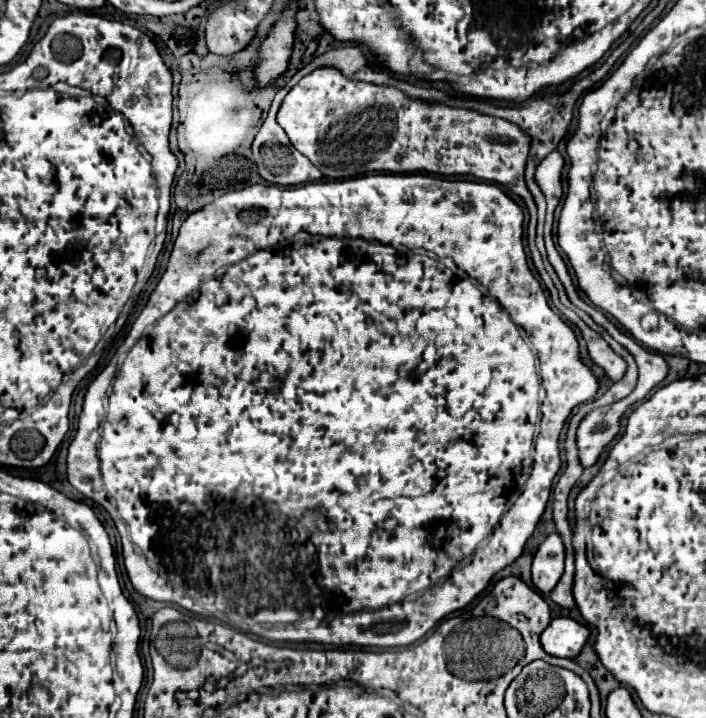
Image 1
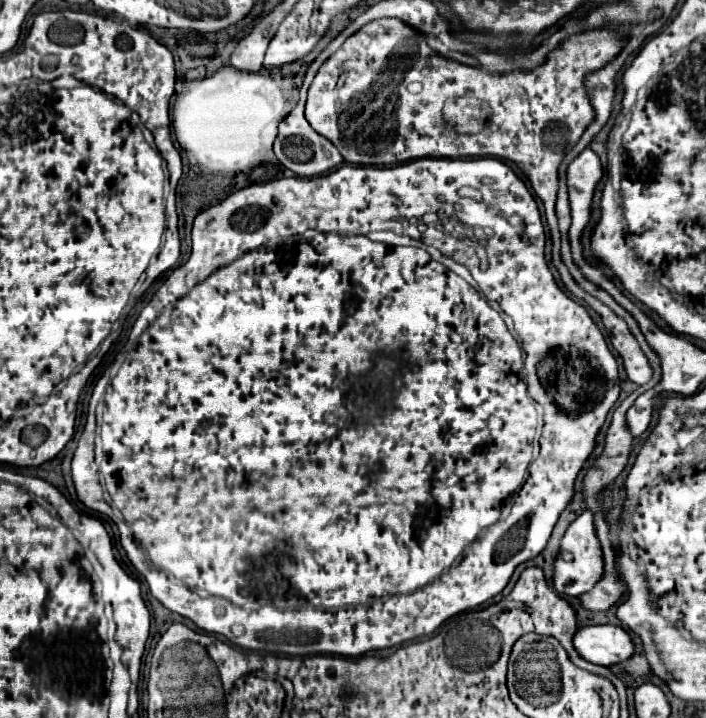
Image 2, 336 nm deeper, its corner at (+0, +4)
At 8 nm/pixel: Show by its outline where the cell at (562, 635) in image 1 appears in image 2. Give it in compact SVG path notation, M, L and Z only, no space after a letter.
M591 625L577 629L573 635L573 647L585 661L605 667L621 663L633 655L629 633L615 625Z

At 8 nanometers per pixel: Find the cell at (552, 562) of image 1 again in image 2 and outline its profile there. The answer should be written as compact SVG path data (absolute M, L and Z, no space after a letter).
M583 511L565 531L559 547L559 555L555 559L553 567L553 587L559 595L569 595L577 597L585 591L591 591L593 583L601 577L601 545L599 539L595 537L595 527L593 527L593 515L589 511Z

